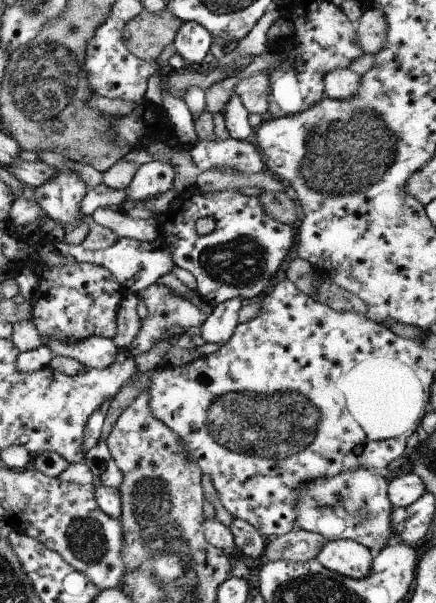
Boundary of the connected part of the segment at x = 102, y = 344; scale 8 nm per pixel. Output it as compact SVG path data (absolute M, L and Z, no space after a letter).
M42 337L42 342L54 355L74 358L88 369L102 370L110 367L120 351L112 339L103 337L90 337L73 343L61 343L53 337Z

